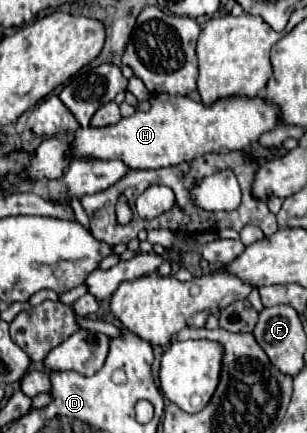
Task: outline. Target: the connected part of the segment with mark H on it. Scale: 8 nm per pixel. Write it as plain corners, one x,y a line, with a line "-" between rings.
156,95
150,99
150,109
146,113
136,111
132,117
120,119
116,125
108,127
80,127
74,133
72,141
72,157
92,155
98,159
120,159
130,169
160,169
184,163
188,159
196,159
206,153
228,153
228,151
244,151
258,143
260,135
272,131
280,121
280,109
260,97
232,95
214,101
212,105
204,105
202,101
192,101
190,97
172,97
172,95

